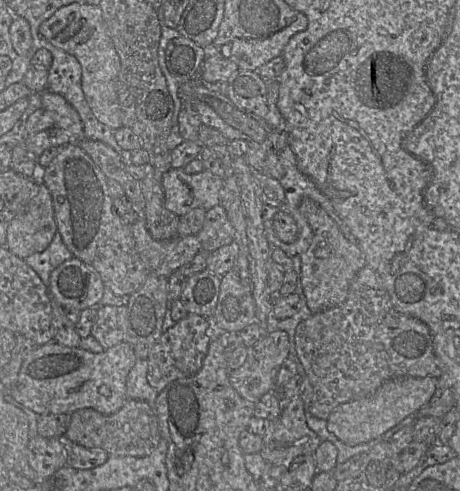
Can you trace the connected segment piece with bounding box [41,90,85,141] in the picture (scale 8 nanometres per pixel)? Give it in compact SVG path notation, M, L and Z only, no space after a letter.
M46 90L41 93L41 101L42 108L53 114L53 127L65 130L73 141L85 137L79 113L63 96Z

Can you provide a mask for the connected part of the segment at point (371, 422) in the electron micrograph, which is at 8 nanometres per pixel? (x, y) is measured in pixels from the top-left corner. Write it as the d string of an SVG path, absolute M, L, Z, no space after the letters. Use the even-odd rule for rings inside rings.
M431 376L390 379L384 382L372 396L346 402L334 408L327 419L327 428L350 446L367 443L424 407L433 397L437 389L437 381L438 378Z

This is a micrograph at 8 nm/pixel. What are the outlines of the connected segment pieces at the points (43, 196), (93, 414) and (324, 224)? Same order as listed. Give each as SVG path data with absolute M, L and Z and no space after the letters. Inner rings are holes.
M39 183L34 196L8 223L6 248L25 260L46 250L57 231L51 193Z
M127 399L123 407L111 415L93 409L81 409L71 414L70 425L63 436L65 442L73 442L86 448L100 448L109 456L145 457L151 454L162 439L154 406L145 401Z
M304 198L299 209L313 231L313 240L301 256L301 283L306 303L316 314L339 306L346 300L350 284L366 265L366 259L354 239L346 238L337 223L316 201Z

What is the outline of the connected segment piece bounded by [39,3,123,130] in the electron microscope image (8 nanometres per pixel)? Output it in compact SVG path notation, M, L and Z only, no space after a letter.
M72 3L59 8L39 26L39 33L51 44L77 58L82 68L81 86L95 117L113 130L123 126L117 79L121 68L99 6Z

